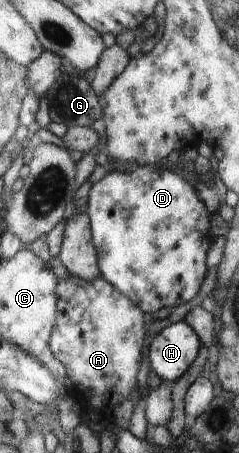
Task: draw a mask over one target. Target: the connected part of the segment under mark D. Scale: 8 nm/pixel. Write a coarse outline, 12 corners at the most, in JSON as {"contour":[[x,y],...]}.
{"contour":[[110,168],[102,277],[143,311],[197,295],[211,225],[181,175]]}

